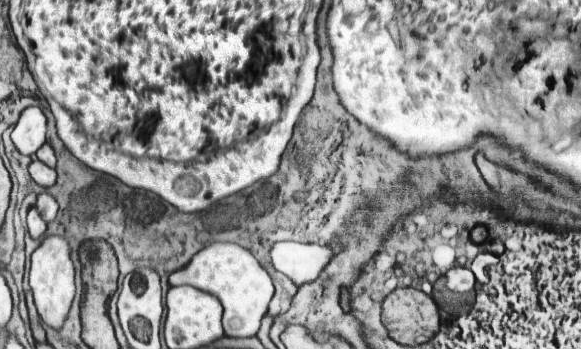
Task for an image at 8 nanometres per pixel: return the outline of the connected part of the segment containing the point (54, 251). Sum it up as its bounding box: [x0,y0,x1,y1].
[30,236,76,330]

